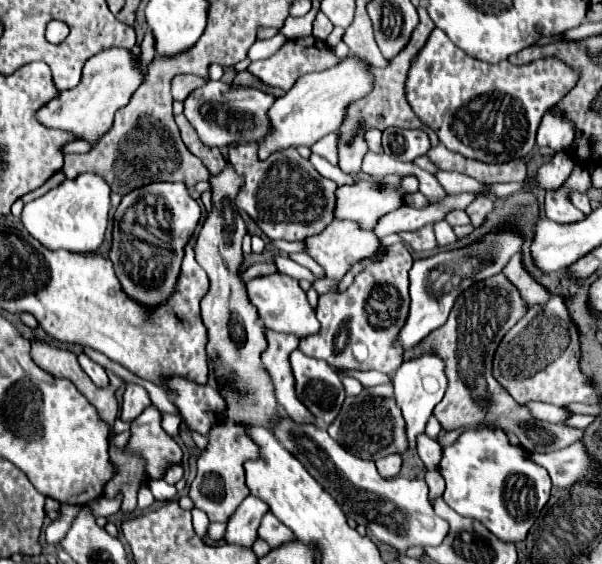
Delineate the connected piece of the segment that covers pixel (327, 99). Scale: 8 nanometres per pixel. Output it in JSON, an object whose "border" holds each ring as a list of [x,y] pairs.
{"border":[[[349,56],[347,60],[329,70],[301,76],[295,86],[285,96],[277,98],[275,104],[267,110],[271,128],[265,138],[255,142],[259,160],[265,160],[267,156],[271,156],[271,152],[279,152],[283,148],[313,146],[323,136],[335,132],[341,126],[345,106],[371,90],[373,78],[367,72],[367,64],[369,62],[359,56]]]}

